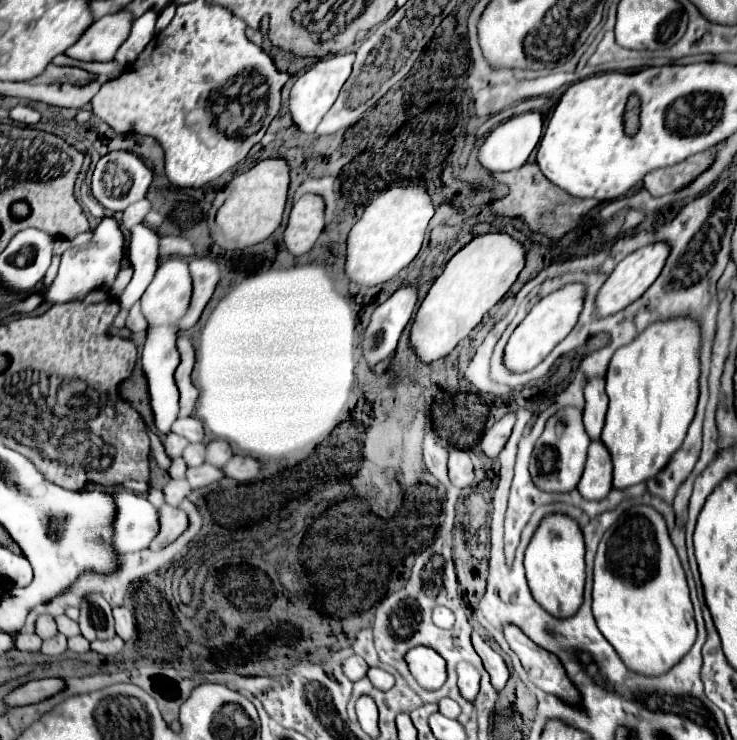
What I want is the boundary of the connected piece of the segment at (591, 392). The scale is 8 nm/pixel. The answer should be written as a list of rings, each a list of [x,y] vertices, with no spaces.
[[[591,380],[585,386],[585,410],[583,410],[583,424],[585,432],[591,440],[601,438],[603,422],[607,414],[607,394],[605,394],[605,380]]]

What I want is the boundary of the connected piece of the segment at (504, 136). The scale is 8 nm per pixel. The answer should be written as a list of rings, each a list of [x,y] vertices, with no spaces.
[[[539,112],[519,114],[519,116],[509,118],[503,124],[499,124],[493,132],[487,134],[485,142],[481,144],[481,148],[477,152],[479,164],[489,172],[507,172],[507,170],[521,168],[541,138],[541,126],[543,126],[543,116]]]

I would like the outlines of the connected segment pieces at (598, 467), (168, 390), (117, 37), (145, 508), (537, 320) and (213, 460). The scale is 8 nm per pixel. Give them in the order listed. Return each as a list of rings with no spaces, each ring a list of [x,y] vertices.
[[[597,442],[589,446],[589,456],[581,482],[577,484],[579,494],[585,500],[603,500],[611,492],[611,464],[607,448]]]
[[[183,258],[161,260],[151,284],[147,286],[145,294],[141,296],[141,308],[143,308],[145,318],[149,320],[141,366],[143,366],[147,386],[149,386],[155,426],[159,432],[165,432],[165,434],[169,432],[169,428],[179,412],[179,404],[177,404],[179,392],[177,392],[177,386],[173,380],[173,372],[179,364],[179,352],[175,348],[175,338],[177,338],[175,322],[185,314],[185,308],[189,306],[189,298],[191,298],[191,280],[189,280],[187,262]]]
[[[125,10],[95,20],[81,34],[77,44],[65,50],[65,56],[83,62],[111,62],[117,48],[125,42],[129,34],[131,20],[133,16],[129,16],[129,12]]]
[[[111,490],[115,502],[115,518],[111,526],[111,544],[119,554],[143,550],[157,534],[157,508],[145,496],[129,490]]]
[[[569,284],[557,292],[541,298],[533,306],[533,310],[525,316],[525,320],[513,330],[513,334],[505,346],[505,352],[503,352],[503,366],[513,374],[533,370],[573,330],[581,308],[583,308],[583,286],[581,284]]]
[[[213,440],[207,444],[207,454],[205,454],[207,464],[221,466],[225,464],[225,460],[229,460],[229,456],[233,456],[233,450],[225,440]]]

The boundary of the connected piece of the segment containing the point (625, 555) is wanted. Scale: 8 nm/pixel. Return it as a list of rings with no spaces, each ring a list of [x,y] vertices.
[[[633,506],[617,524],[613,524],[599,542],[595,556],[595,584],[593,584],[593,616],[597,628],[615,648],[623,664],[641,676],[663,676],[691,650],[697,638],[693,620],[693,606],[685,572],[679,556],[669,540],[665,520],[649,506]]]

